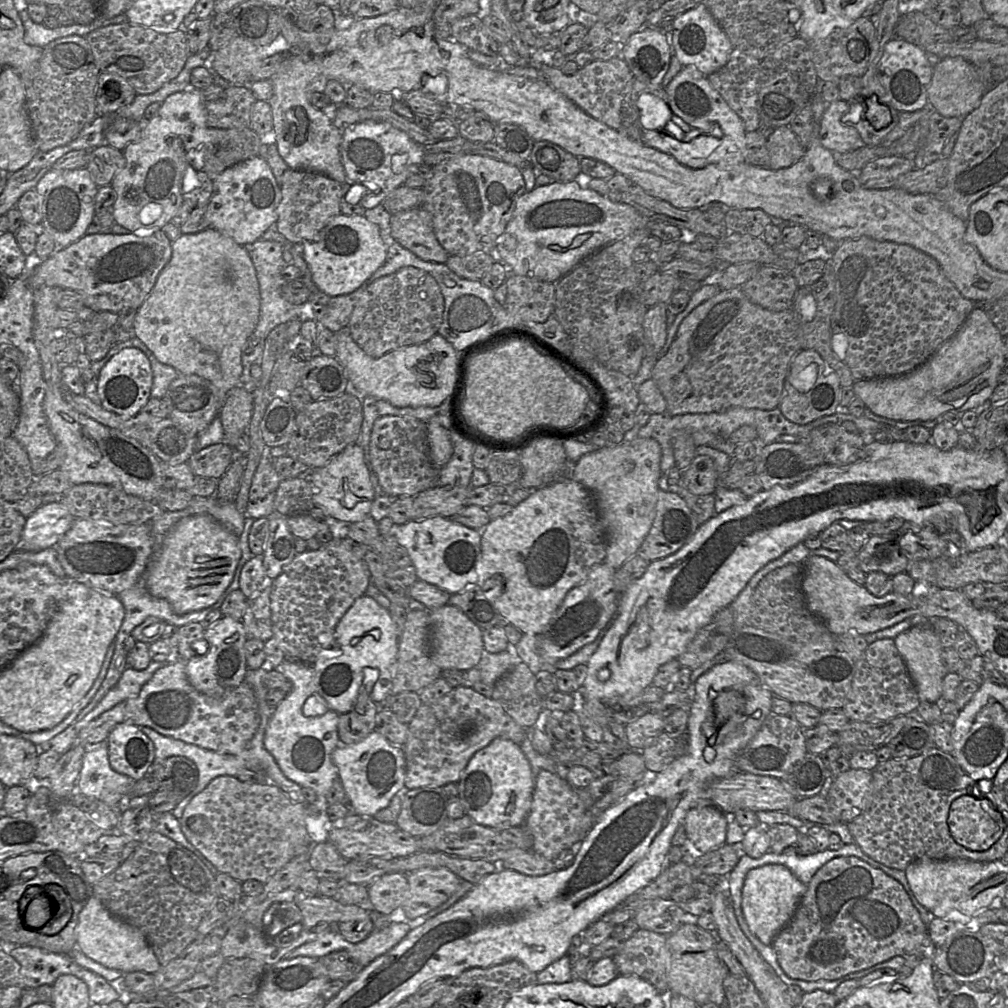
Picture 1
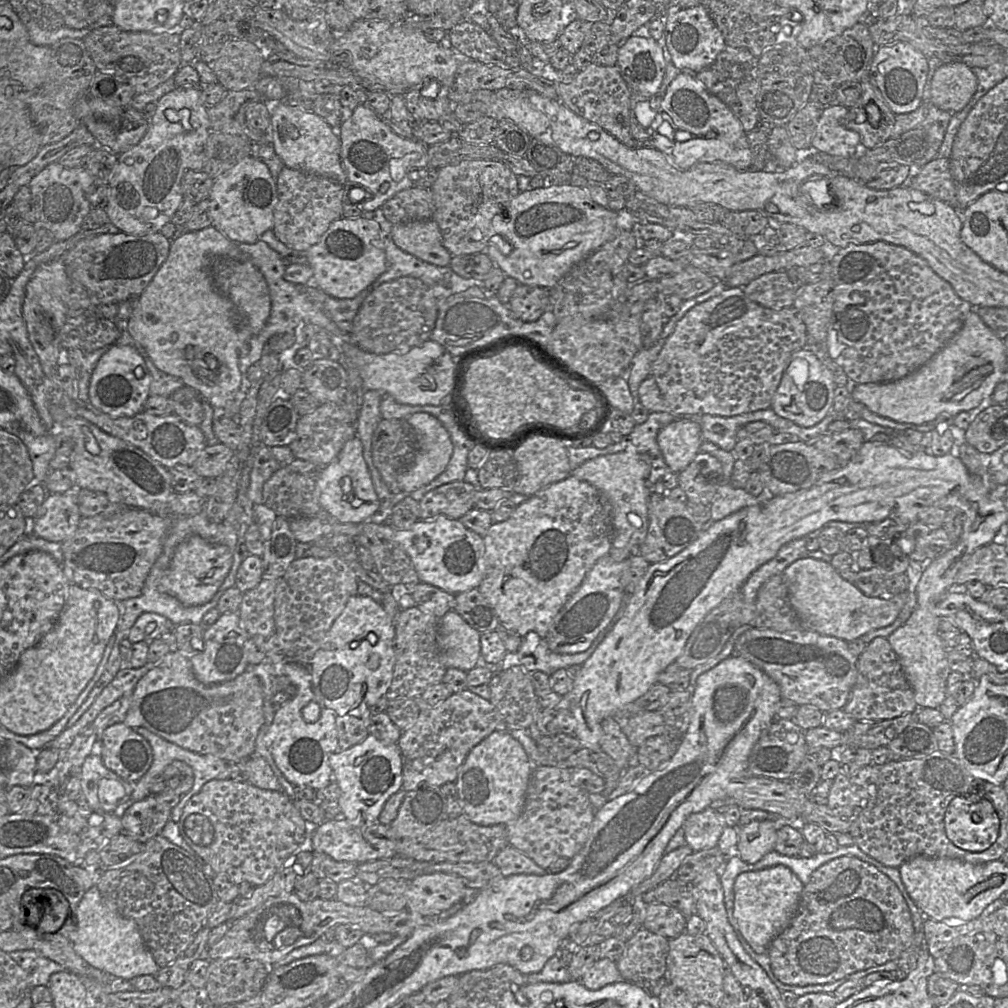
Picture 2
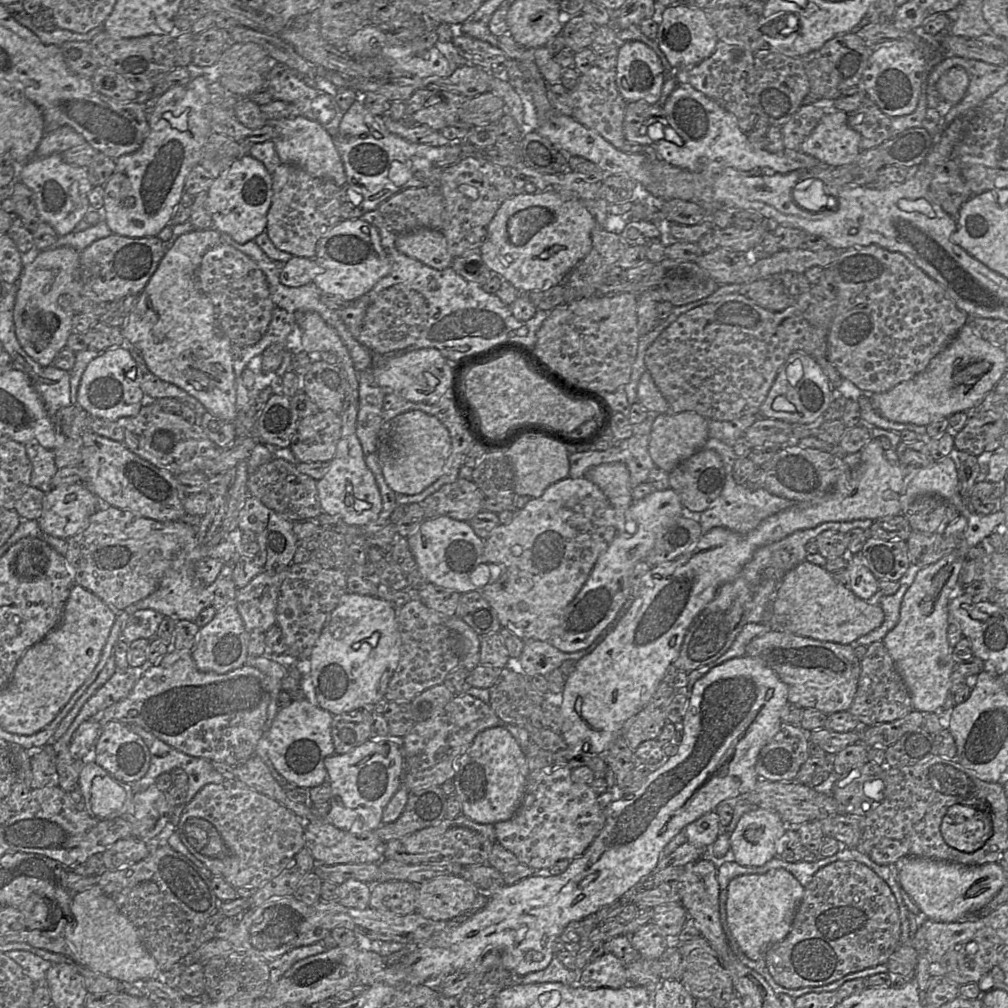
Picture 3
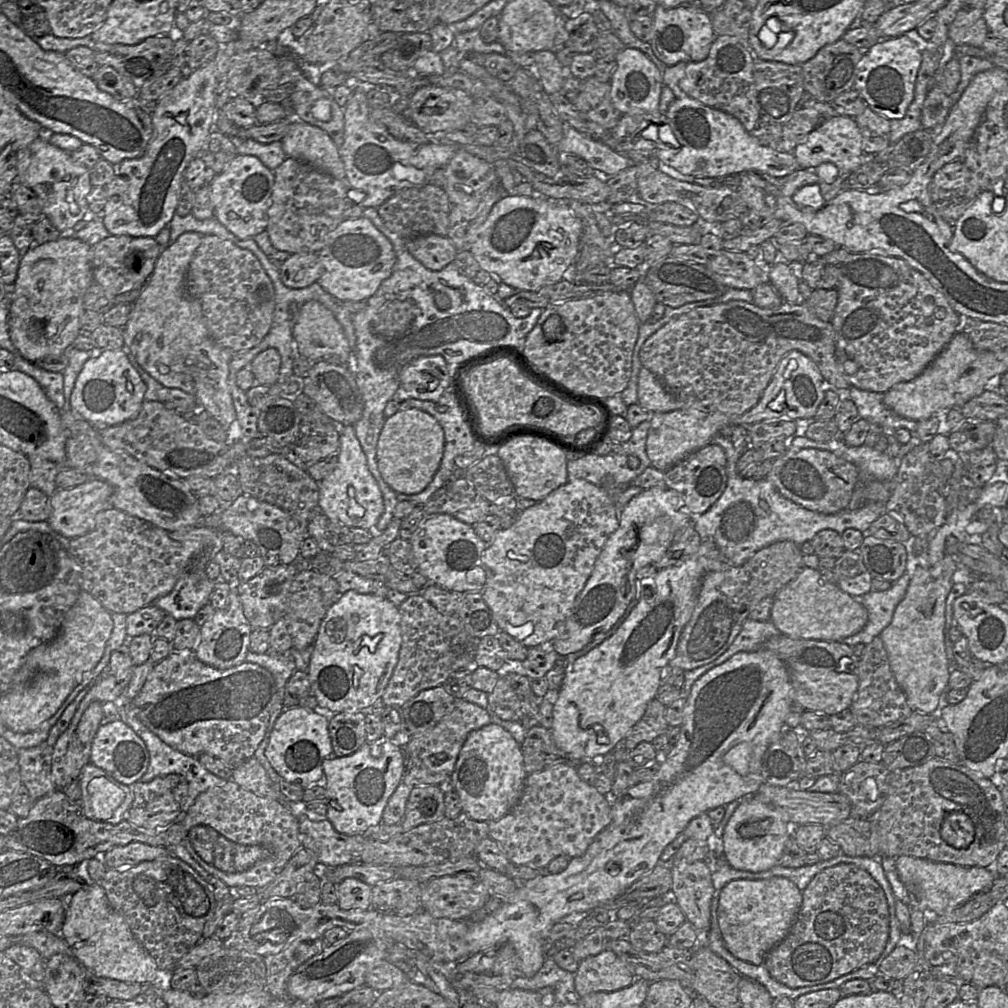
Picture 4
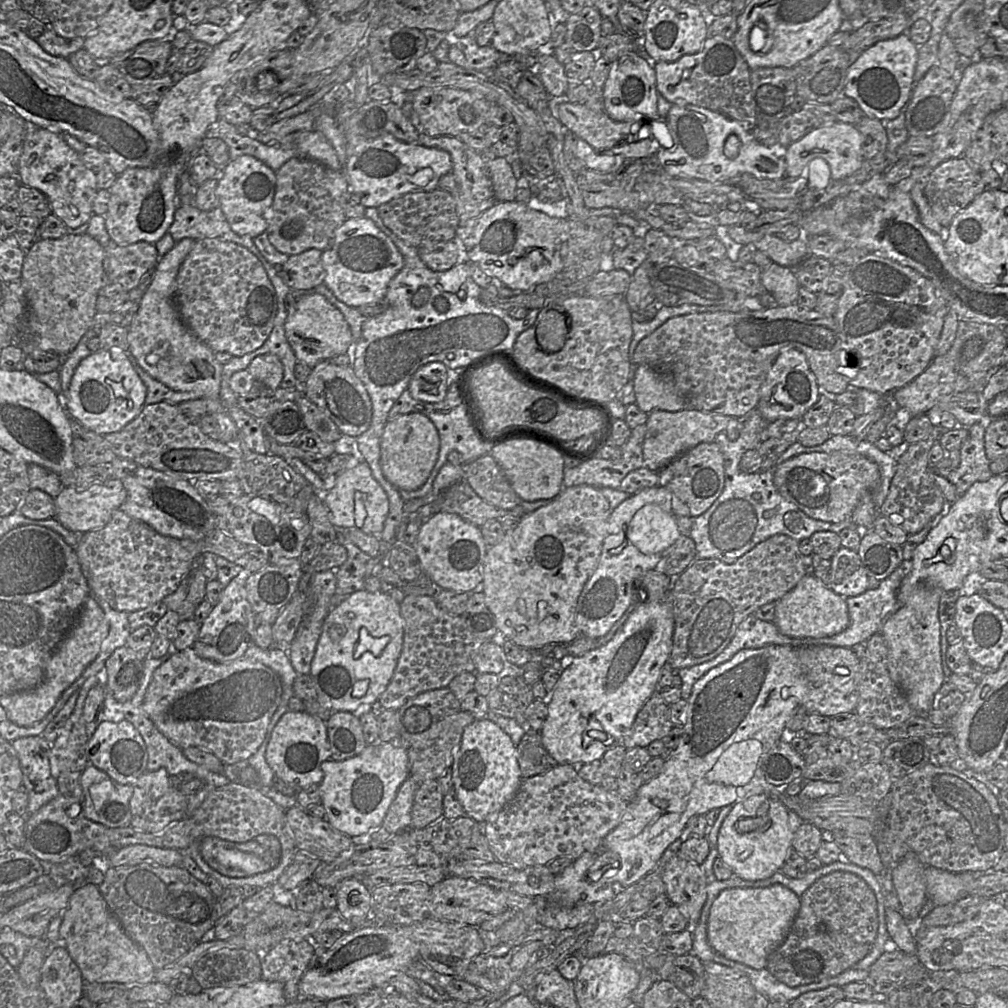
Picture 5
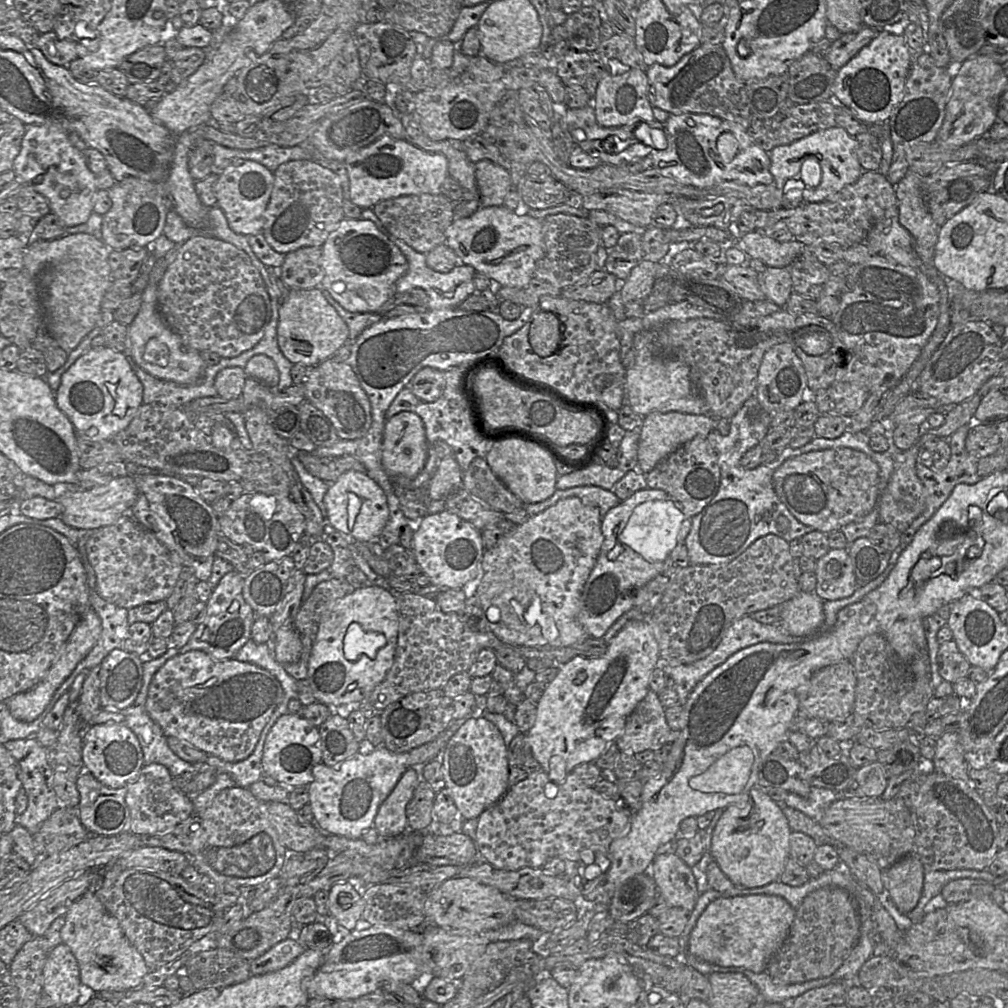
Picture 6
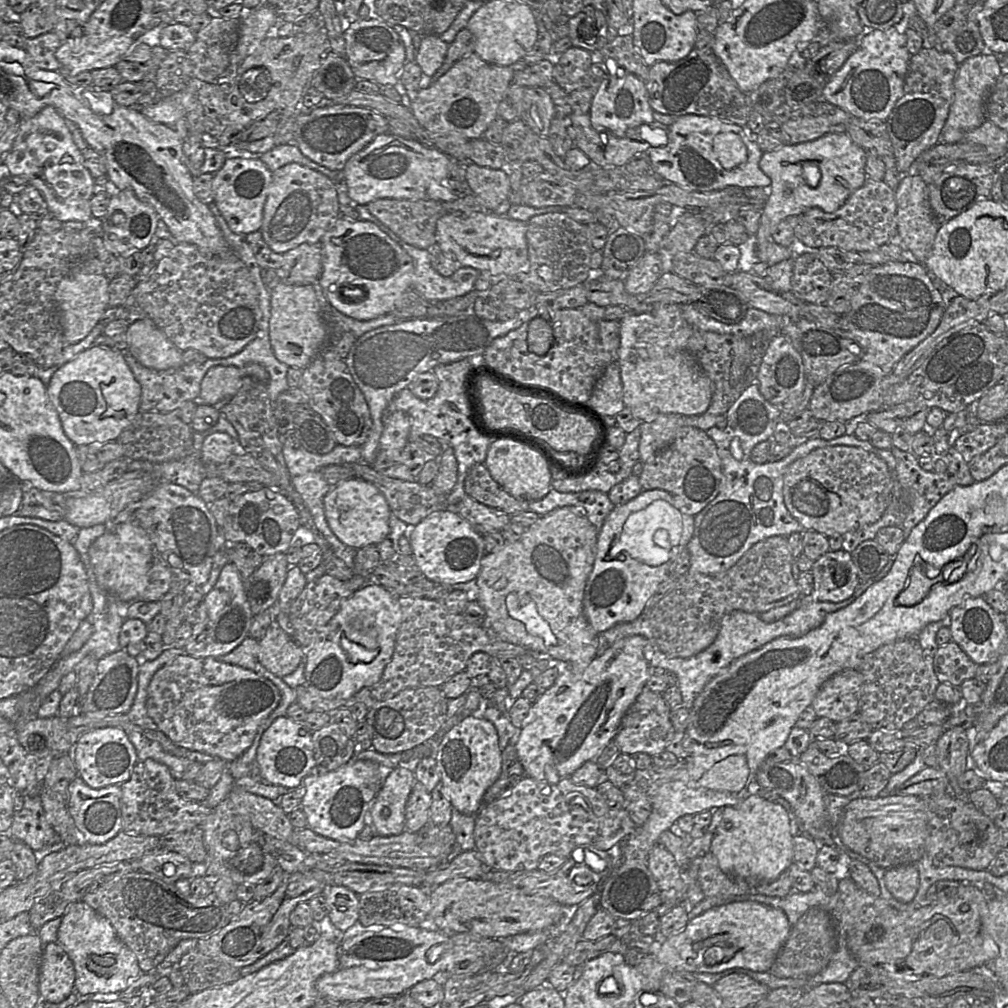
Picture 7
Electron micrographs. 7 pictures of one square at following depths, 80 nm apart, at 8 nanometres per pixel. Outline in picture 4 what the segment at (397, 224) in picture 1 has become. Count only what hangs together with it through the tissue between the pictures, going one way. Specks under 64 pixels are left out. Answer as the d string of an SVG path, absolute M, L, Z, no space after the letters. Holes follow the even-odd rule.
M429 234L405 241L409 253L427 269L440 271L455 260L458 250L448 236Z

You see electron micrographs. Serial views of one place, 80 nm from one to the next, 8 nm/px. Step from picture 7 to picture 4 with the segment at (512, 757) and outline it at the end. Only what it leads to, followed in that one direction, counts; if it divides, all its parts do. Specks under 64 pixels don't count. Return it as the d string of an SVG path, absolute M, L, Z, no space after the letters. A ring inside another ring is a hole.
M539 725L527 731L521 744L524 769L527 774L542 771L557 765L579 766L582 760L576 760L560 750L549 729Z

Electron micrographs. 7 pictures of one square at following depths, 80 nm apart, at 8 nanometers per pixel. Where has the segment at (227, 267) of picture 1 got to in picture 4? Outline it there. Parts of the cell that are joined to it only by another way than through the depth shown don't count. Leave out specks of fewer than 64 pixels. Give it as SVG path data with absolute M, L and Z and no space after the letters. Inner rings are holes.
M185 232L162 250L143 291L132 305L128 322L124 326L124 343L149 375L165 387L179 388L194 396L196 403L228 431L233 428L236 420L228 385L229 361L222 357L223 348L212 339L199 301L188 296L185 288L189 264L203 236L197 232Z

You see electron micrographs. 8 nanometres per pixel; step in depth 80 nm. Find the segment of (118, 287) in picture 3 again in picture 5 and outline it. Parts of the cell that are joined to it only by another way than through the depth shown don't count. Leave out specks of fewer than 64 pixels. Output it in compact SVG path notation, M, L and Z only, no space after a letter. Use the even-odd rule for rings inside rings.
M110 240L104 249L107 283L119 284L127 292L138 287L142 276L155 269L159 259L155 245L144 241L119 246Z

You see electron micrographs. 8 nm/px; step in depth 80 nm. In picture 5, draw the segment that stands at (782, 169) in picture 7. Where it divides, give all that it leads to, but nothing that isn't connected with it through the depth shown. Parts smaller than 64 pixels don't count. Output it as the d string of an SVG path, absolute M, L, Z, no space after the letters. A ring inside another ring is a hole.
M835 121L816 128L790 146L782 149L786 162L786 176L795 178L806 172L808 163L814 158L824 159L830 168L831 181L843 179L856 172L862 165L861 134L857 126Z

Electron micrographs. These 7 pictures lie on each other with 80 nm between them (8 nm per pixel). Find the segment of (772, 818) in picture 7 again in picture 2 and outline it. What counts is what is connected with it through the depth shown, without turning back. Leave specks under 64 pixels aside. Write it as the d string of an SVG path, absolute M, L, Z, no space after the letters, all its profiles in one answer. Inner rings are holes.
M772 819L754 820L738 825L737 850L746 863L754 864L774 850L779 825Z

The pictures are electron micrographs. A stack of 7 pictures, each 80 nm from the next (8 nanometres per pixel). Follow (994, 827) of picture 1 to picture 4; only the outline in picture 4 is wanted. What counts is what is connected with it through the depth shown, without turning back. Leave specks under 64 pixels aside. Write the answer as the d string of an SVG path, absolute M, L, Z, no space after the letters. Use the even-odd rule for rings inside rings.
M955 811L944 818L940 833L948 845L957 849L964 849L973 842L975 827L968 815Z

